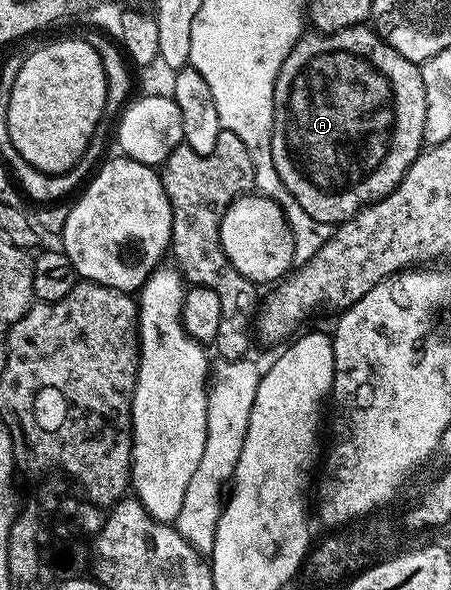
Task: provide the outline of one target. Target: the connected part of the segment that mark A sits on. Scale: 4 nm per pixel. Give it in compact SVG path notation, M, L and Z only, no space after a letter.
M366 25L350 26L344 30L338 30L332 34L318 32L304 33L299 43L291 49L285 64L281 64L281 72L275 81L273 92L273 136L271 137L271 151L273 152L273 164L277 168L277 176L289 188L293 200L313 216L318 222L338 224L347 222L357 211L364 206L372 206L377 200L389 196L393 188L405 176L409 164L424 149L423 133L425 132L425 85L422 83L422 72L416 63L405 60L401 52L394 50L388 42L383 41L374 29Z

